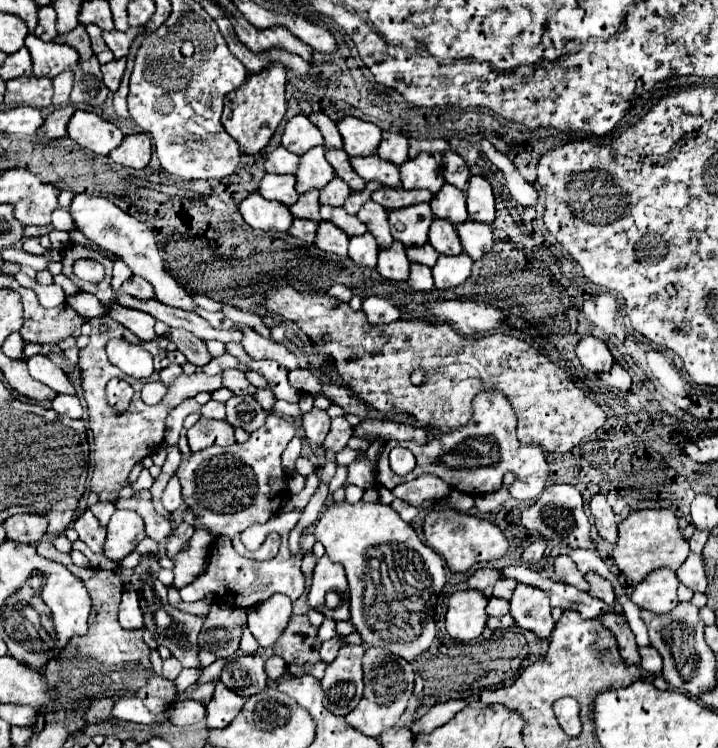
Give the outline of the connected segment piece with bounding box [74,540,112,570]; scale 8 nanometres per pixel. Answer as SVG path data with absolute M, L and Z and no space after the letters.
M76 540L76 542L74 542L74 550L80 550L80 552L90 560L90 566L104 568L104 570L110 570L110 568L112 568L110 558L106 558L106 556L96 556L96 554L94 554L82 540Z

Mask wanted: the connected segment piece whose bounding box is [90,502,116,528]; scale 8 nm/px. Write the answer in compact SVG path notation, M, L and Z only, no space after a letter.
M96 502L92 508L92 514L98 518L98 522L100 522L100 526L108 526L108 520L110 520L110 516L116 512L116 506L114 504L104 504L104 502Z

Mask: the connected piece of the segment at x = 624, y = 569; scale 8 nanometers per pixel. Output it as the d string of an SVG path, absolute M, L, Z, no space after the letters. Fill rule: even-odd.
M670 510L632 512L624 522L620 522L618 530L620 536L614 546L614 562L620 572L632 582L642 582L650 572L658 568L670 568L676 572L690 554L688 542L680 536L678 520Z

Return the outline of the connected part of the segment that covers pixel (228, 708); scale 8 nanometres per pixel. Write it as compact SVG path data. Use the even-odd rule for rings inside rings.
M222 682L216 684L214 696L206 706L206 724L208 728L224 728L232 722L232 718L240 712L242 698L228 690Z

